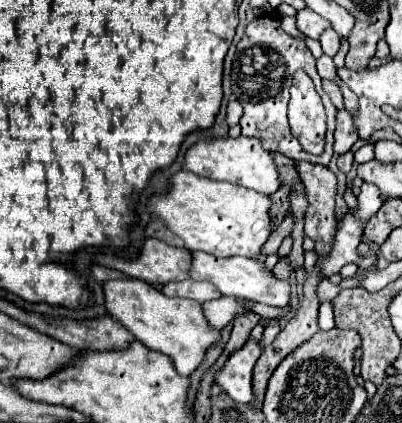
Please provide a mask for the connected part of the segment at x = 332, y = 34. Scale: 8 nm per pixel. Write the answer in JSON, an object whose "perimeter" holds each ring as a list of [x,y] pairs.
{"perimeter":[[[326,29],[320,37],[320,43],[322,43],[322,49],[328,57],[334,57],[340,49],[340,35],[334,31],[334,29]]]}

